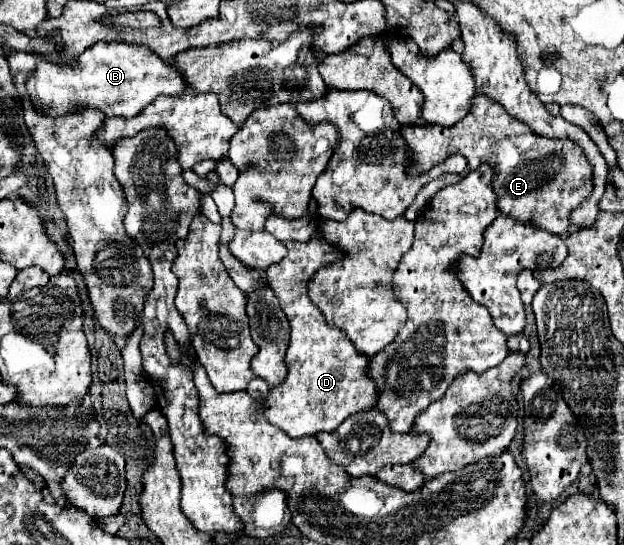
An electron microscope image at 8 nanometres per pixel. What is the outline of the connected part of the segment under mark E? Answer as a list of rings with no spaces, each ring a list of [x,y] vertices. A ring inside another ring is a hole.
[[[474,94],[470,110],[472,112],[468,112],[452,128],[444,128],[438,124],[402,126],[400,132],[406,140],[408,158],[410,158],[408,174],[412,178],[426,174],[432,166],[436,166],[438,162],[444,162],[452,154],[462,154],[468,160],[470,170],[476,170],[482,164],[492,166],[492,170],[494,170],[492,188],[496,194],[496,204],[498,204],[500,214],[512,216],[520,222],[530,222],[534,228],[542,228],[552,234],[564,234],[570,228],[570,220],[568,220],[570,210],[578,208],[592,194],[592,170],[590,170],[590,164],[586,162],[586,156],[582,154],[582,150],[578,150],[578,146],[574,146],[574,142],[570,142],[570,140],[554,140],[554,138],[544,138],[544,136],[534,134],[526,124],[510,118],[510,114],[506,114],[506,110],[502,110],[502,106],[498,106],[498,102],[494,102],[486,96]],[[420,158],[422,158],[424,170],[416,168]]]

